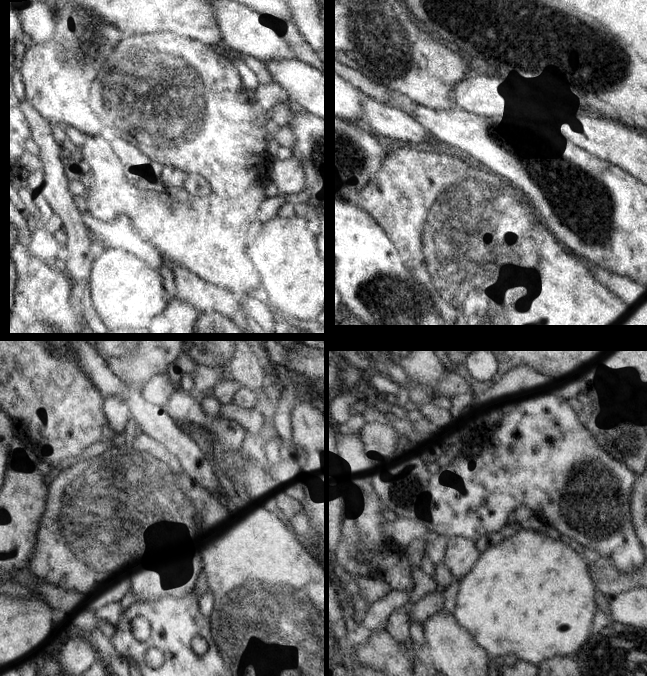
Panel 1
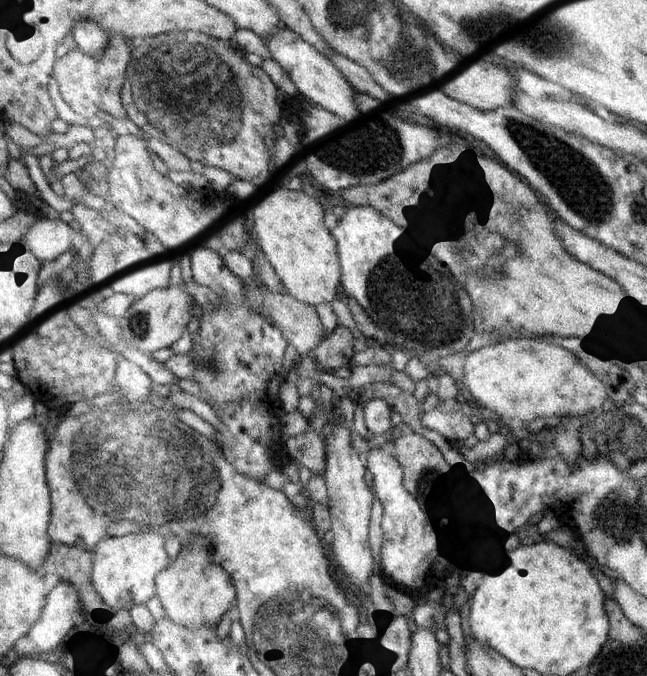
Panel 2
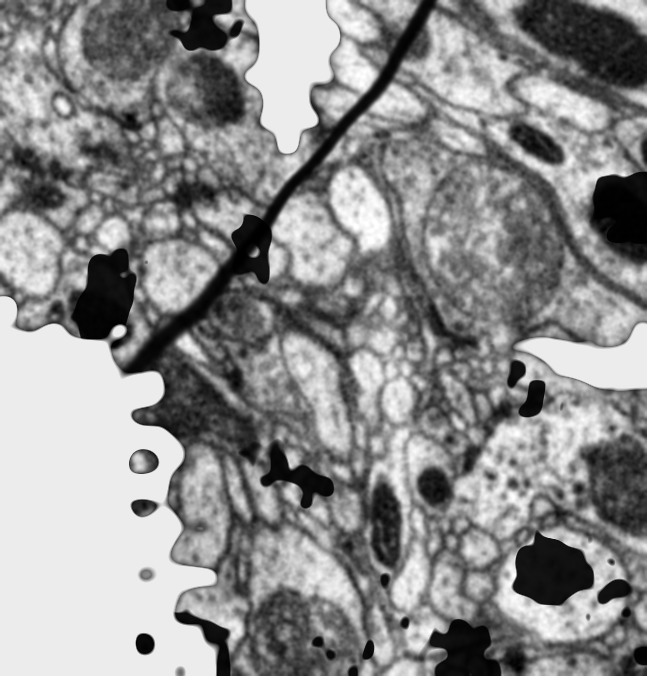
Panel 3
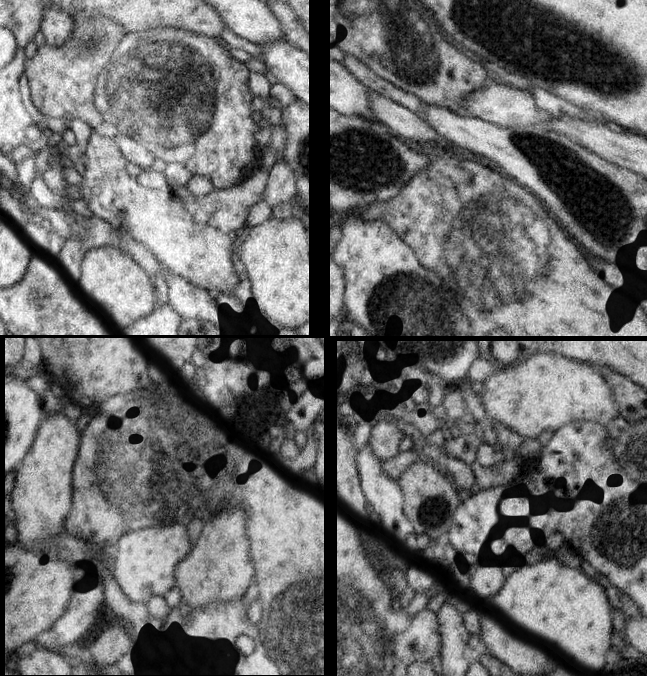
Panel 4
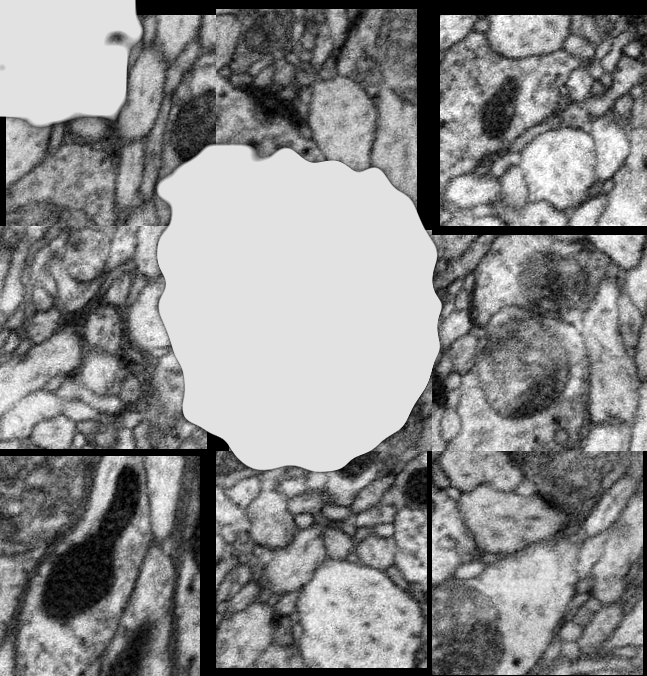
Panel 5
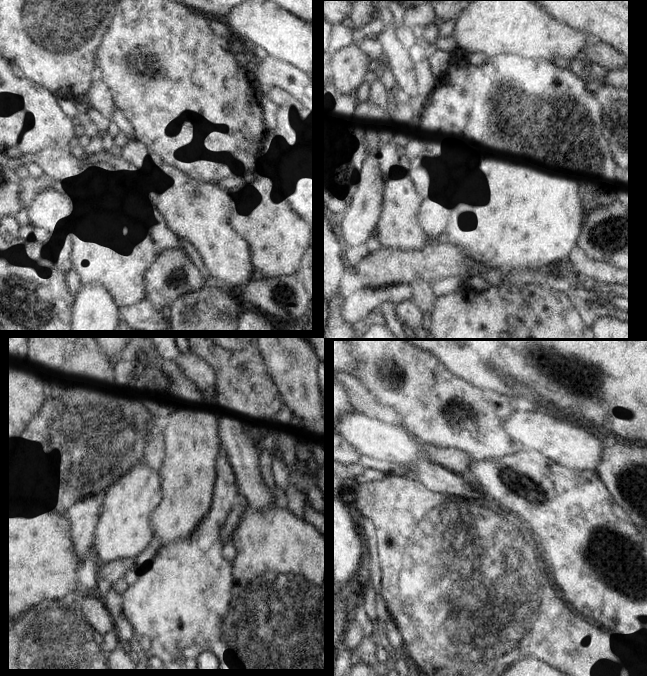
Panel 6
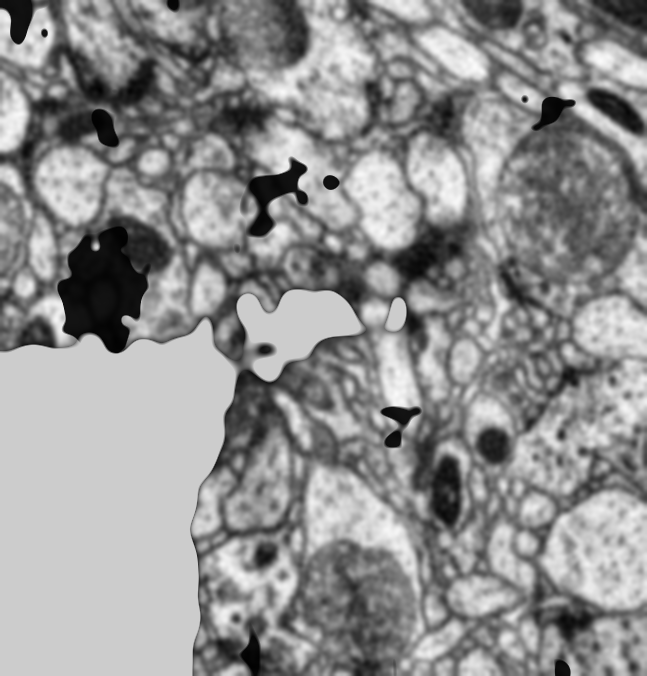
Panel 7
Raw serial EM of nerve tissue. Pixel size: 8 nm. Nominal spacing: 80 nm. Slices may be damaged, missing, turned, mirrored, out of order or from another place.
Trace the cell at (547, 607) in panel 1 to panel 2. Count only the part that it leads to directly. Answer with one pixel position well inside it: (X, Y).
(545, 611)

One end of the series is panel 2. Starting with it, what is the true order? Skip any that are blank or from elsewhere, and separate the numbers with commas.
2, 4, 1, 5, 7, 3, 6

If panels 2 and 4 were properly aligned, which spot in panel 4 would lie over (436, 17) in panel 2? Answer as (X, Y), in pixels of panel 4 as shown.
(431, 6)

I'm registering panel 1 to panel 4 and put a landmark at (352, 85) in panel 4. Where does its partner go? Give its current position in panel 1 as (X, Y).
(319, 86)

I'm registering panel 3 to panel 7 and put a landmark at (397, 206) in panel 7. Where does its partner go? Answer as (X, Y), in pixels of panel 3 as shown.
(323, 250)

